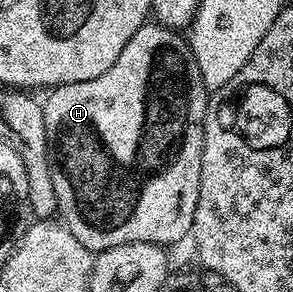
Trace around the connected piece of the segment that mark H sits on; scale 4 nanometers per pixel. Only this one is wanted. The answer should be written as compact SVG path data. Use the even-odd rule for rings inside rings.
M145 23L141 29L134 31L130 43L122 47L122 55L114 59L114 67L110 67L110 71L102 71L98 79L86 79L82 83L66 83L49 88L47 93L48 98L43 98L42 104L46 119L48 156L52 163L56 208L59 220L64 228L71 231L74 239L78 239L82 247L99 251L118 247L122 243L154 243L171 247L175 241L180 241L183 237L187 238L191 234L194 211L198 207L202 151L204 150L204 123L208 116L210 96L210 91L204 86L202 71L198 71L198 63L194 59L187 36L183 32L168 29L159 23Z

